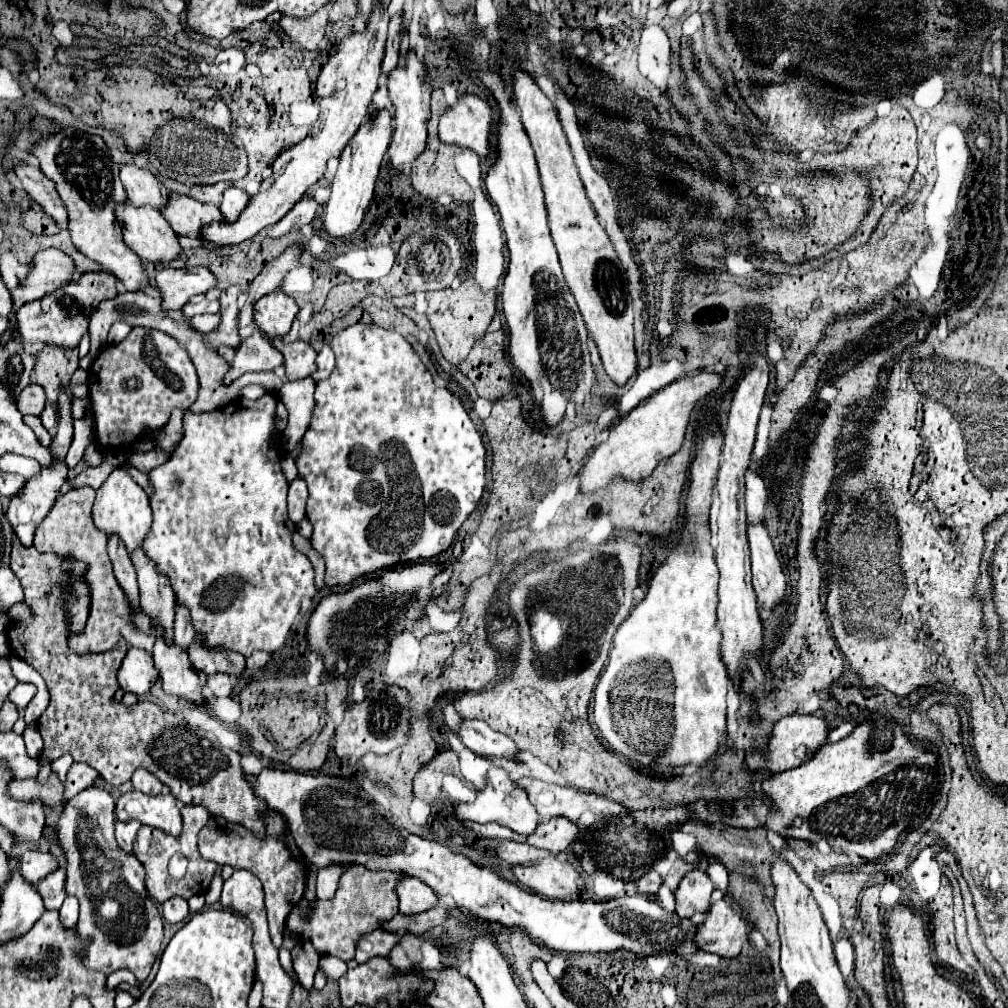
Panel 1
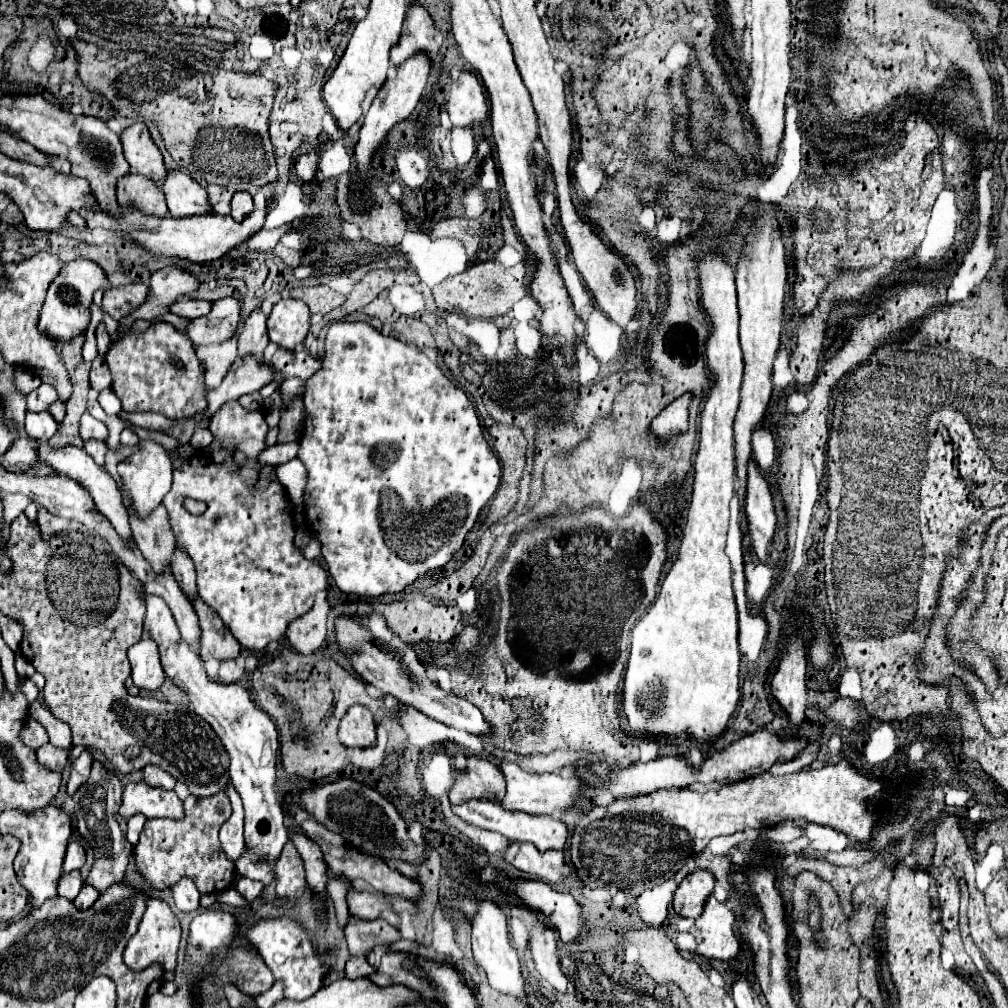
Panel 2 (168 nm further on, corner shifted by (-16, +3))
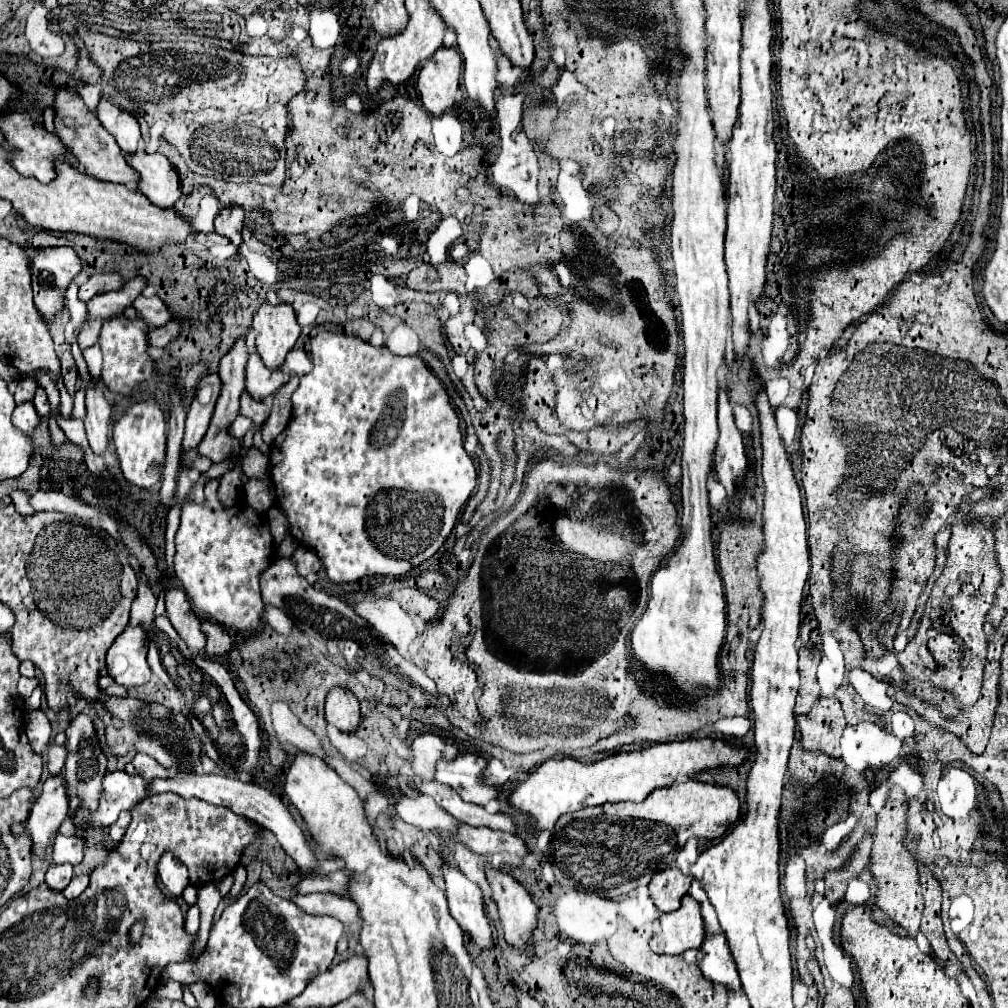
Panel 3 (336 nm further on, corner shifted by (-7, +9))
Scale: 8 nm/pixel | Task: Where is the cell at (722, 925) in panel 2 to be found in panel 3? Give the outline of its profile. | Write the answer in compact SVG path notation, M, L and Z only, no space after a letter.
M689 894L683 896L679 910L661 914L661 930L649 940L655 954L681 954L689 948L699 948L703 942L703 918L699 902Z

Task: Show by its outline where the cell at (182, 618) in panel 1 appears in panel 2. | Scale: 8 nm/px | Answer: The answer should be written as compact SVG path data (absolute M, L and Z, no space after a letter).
M176 548L176 560L174 560L174 566L172 566L172 574L174 578L178 580L184 596L192 602L194 598L198 600L198 586L196 586L196 574L194 574L194 564L192 560Z

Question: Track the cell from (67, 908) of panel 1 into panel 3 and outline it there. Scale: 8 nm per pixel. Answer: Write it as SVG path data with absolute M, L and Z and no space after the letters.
M87 874L73 876L73 880L69 882L69 886L63 890L63 896L65 896L67 900L73 900L73 898L77 898L77 896L85 890L87 884L89 884L89 876L87 876Z

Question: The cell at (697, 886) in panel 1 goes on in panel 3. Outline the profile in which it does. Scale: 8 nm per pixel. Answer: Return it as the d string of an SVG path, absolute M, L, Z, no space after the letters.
M677 868L659 870L649 882L649 894L653 898L653 904L661 912L677 910L681 898L687 894L687 888L689 888L691 880L693 880L691 876L685 876Z

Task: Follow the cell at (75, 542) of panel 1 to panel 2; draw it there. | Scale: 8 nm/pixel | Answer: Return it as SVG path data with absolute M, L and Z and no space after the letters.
M38 508L38 526L40 526L42 538L44 538L44 540L50 540L50 538L54 538L56 534L64 532L64 528L70 528L70 526L72 526L72 520L58 518L58 516L50 514L50 512L44 510L44 508Z

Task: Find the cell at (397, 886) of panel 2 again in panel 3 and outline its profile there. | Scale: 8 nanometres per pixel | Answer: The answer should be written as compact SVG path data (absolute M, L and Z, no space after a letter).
M179 772L179 774L175 774L175 778L151 780L151 784L147 786L147 794L149 796L151 794L163 794L163 792L175 792L175 794L179 794L183 798L199 798L199 800L209 802L213 806L231 808L235 814L255 820L259 826L263 826L265 830L269 830L269 832L275 834L275 838L279 840L279 844L283 846L283 850L289 856L295 858L297 866L305 874L311 874L311 872L317 870L317 858L311 852L307 836L301 832L299 824L293 820L293 816L289 814L289 810L285 808L285 804L275 794L271 794L269 790L265 790L265 788L261 788L257 784L233 780L233 778L227 778L227 776L215 776L215 774L201 774L201 776L197 776L197 774L191 774L191 772Z

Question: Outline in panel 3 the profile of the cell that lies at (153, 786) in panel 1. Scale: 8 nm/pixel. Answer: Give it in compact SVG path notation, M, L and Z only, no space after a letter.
M137 754L131 762L127 762L125 772L141 776L145 780L155 780L155 778L167 778L169 776L167 768L163 768L157 760L153 760L147 754Z

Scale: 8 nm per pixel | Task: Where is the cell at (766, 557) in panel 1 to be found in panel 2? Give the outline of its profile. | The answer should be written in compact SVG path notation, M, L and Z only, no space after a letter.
M752 462L752 468L748 470L746 510L748 510L748 520L750 520L750 536L752 536L754 552L760 558L760 562L768 562L770 544L774 540L778 520L776 520L768 482L762 478L754 462Z

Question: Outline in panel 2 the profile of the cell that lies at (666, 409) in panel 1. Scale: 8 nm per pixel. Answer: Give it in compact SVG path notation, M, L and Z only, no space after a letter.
M692 392L682 394L672 404L668 404L650 424L650 434L662 442L688 432L688 406L692 402Z

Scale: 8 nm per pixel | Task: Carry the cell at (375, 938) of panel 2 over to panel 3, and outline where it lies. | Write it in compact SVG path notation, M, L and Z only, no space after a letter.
M317 892L317 894L305 894L305 896L291 896L291 902L295 902L303 912L313 914L313 910L319 910L319 914L335 916L343 924L355 924L359 926L359 910L355 910L355 902L351 902L347 896L339 896L333 892Z

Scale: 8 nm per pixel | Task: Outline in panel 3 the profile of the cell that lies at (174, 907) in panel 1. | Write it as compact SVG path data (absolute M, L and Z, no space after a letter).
M165 852L159 858L157 872L159 872L159 876L171 896L181 896L183 890L189 886L187 866L183 862L179 862L171 852Z

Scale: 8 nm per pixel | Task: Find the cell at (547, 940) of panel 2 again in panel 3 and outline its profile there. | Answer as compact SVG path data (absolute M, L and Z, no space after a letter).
M485 862L485 876L497 904L505 940L521 946L521 938L529 936L537 926L537 906L525 886L521 886L511 874L495 870L491 862Z

